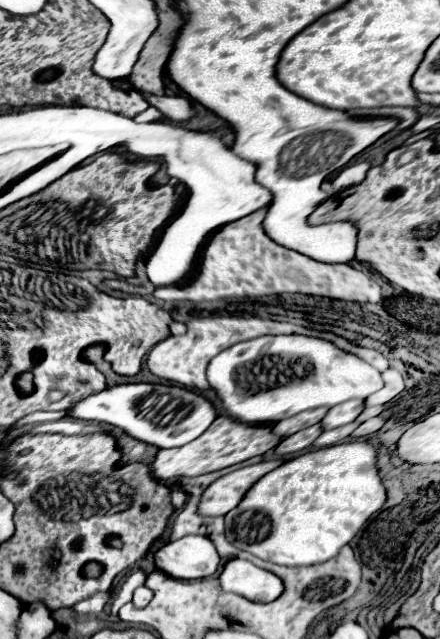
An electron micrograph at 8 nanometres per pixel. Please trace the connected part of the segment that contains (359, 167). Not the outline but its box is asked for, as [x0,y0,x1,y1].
[332,161,372,193]

